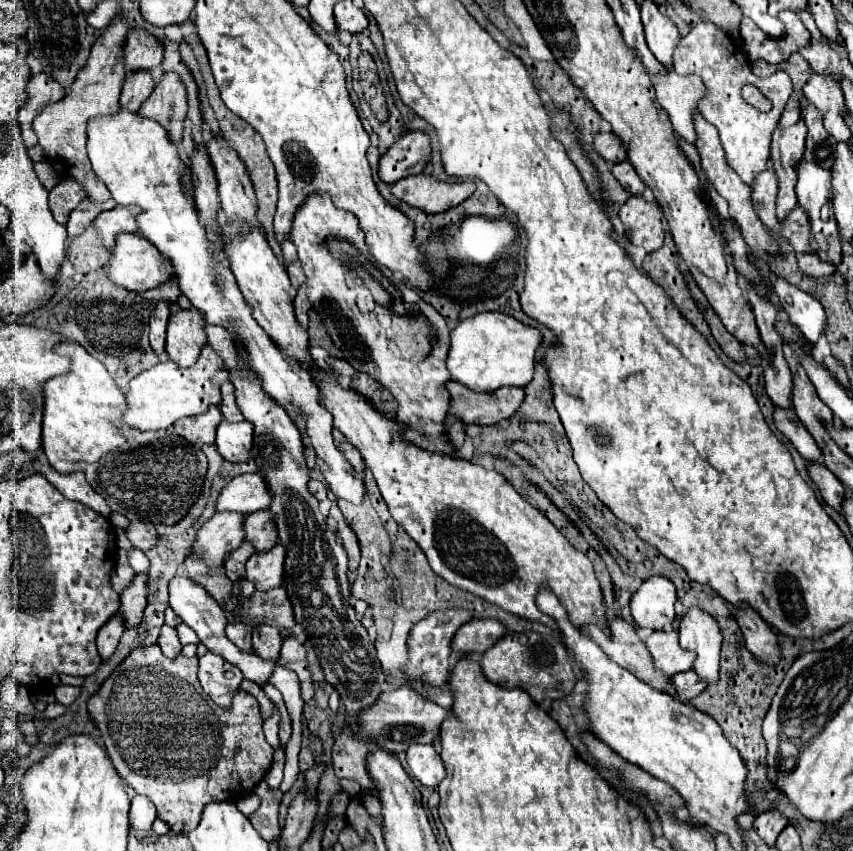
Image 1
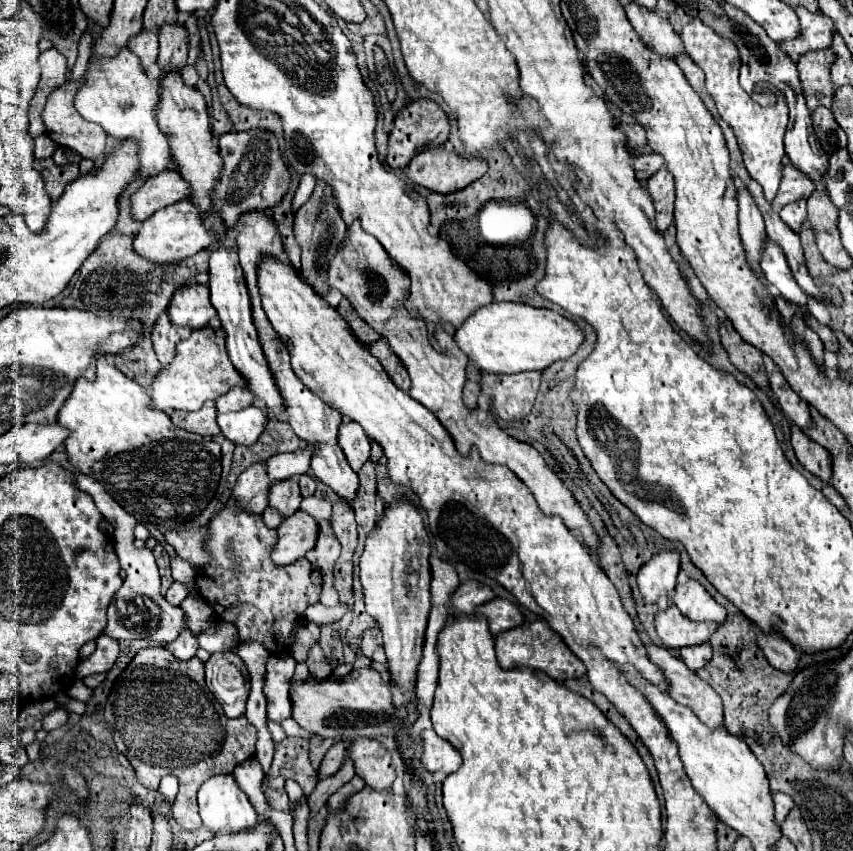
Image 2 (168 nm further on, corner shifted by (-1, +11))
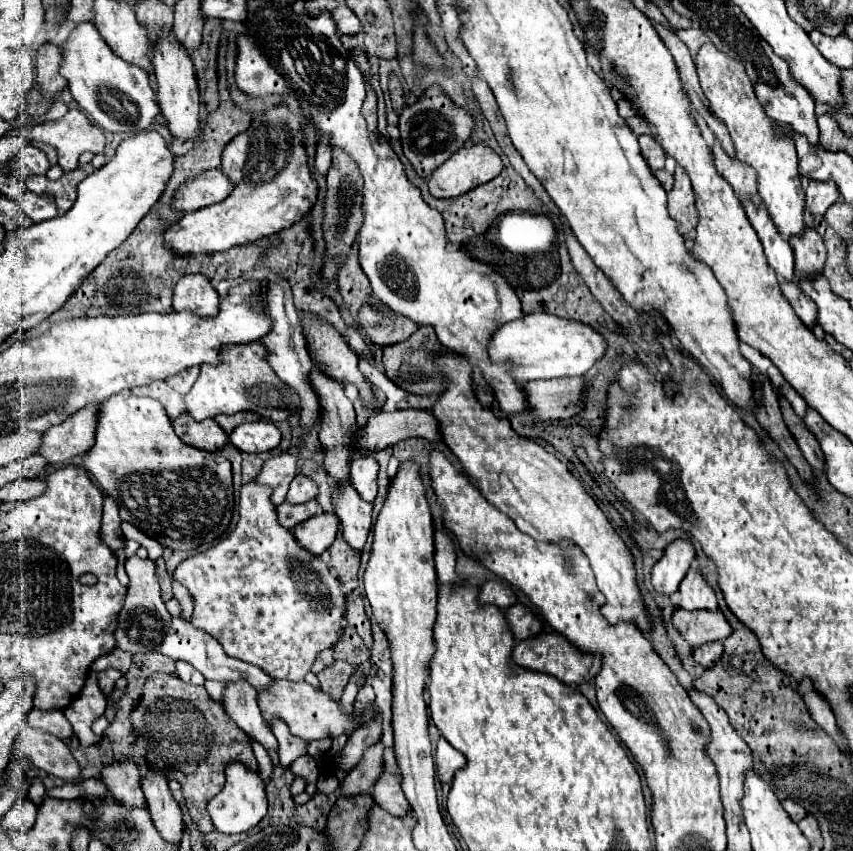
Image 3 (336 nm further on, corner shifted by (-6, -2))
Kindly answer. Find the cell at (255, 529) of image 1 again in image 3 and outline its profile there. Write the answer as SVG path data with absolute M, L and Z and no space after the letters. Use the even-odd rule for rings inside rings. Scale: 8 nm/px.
M297 475L291 481L291 487L289 487L289 493L287 493L285 501L291 503L291 505L299 505L299 503L307 503L315 497L317 497L317 485L309 477Z

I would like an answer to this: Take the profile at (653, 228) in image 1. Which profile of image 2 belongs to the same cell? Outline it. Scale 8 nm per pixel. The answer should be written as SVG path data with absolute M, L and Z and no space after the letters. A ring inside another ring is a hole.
M662 166L660 172L646 182L646 190L656 208L656 226L664 232L674 222L674 176L670 176L670 170Z

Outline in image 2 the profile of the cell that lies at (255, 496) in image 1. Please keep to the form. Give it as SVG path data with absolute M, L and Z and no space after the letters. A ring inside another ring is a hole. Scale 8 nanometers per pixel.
M310 446L294 450L294 452L286 452L286 454L276 454L270 460L266 460L268 476L276 482L288 480L292 476L302 476L310 470L312 456L314 456L314 448Z

